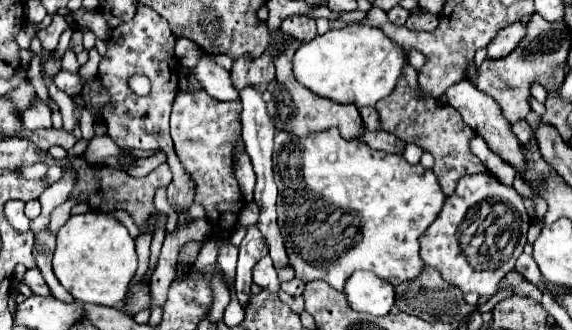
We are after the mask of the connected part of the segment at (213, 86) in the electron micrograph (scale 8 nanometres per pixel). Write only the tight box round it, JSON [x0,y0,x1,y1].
[194,50,238,102]

